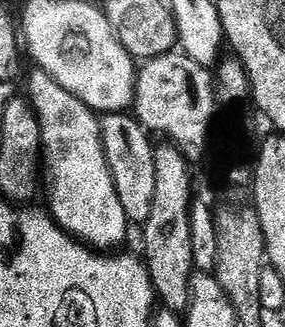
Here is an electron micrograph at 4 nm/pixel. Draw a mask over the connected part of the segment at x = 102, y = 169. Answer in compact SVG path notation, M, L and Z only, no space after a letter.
M35 71L31 77L29 100L37 111L41 123L43 136L41 161L45 166L46 184L47 181L51 184L51 206L49 206L51 216L66 233L70 233L76 241L82 241L92 250L114 250L119 247L114 245L119 245L126 239L129 222L125 215L125 207L121 207L115 180L103 150L103 127L100 118L94 109L90 109L81 99L77 99L65 87L61 87L61 83L57 83L49 74L42 71Z

